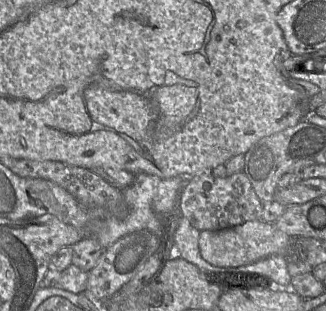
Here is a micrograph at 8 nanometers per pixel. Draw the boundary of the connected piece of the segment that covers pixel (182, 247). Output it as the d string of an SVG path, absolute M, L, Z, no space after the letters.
M181 216L173 236L176 256L180 256L184 260L196 265L208 276L220 275L214 273L214 268L202 258L199 250L199 235L200 231L194 228L184 216Z

